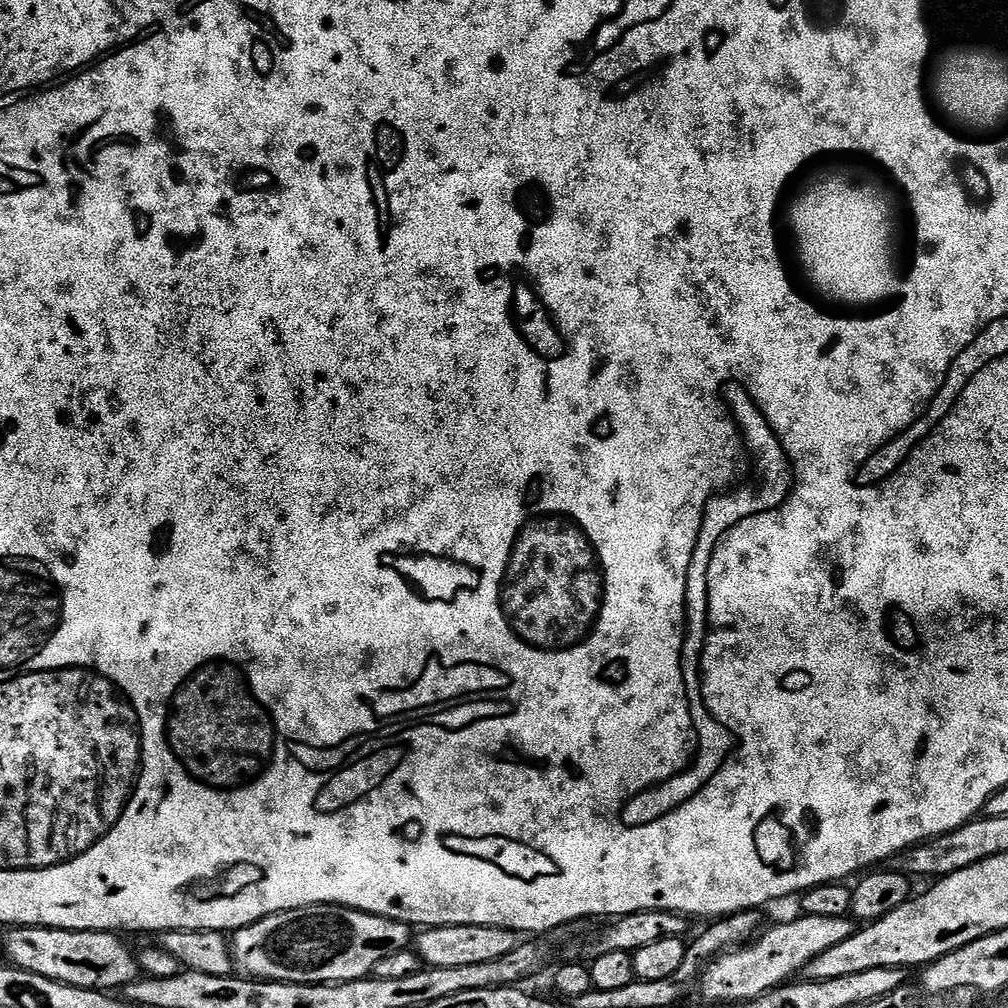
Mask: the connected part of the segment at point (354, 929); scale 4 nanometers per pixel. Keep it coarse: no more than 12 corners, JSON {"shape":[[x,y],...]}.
{"shape":[[311,904],[231,933],[245,977],[363,980],[409,925]]}

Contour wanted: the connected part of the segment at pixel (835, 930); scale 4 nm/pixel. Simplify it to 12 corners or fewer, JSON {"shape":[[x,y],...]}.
{"shape":[[801,915],[715,957],[698,993],[738,1006],[846,942],[848,916]]}

